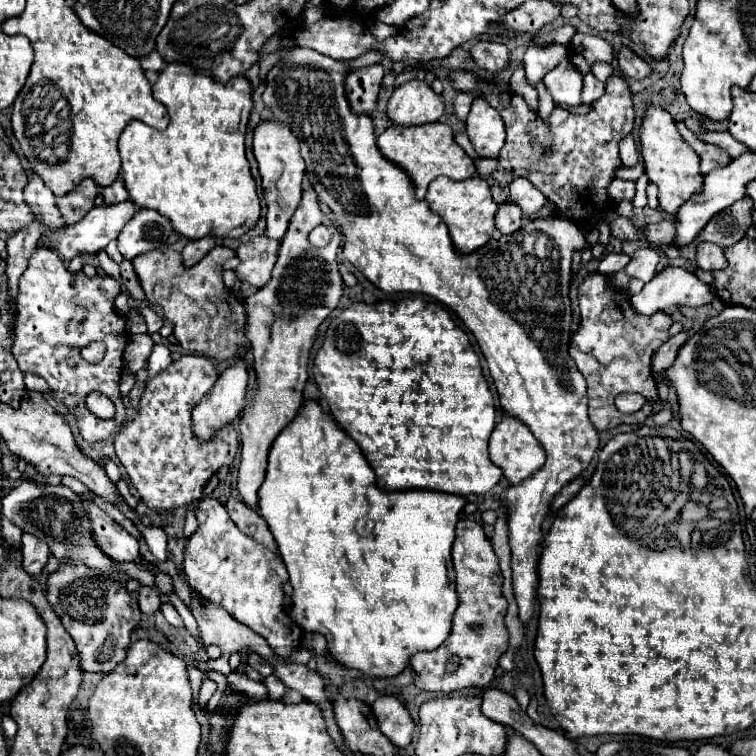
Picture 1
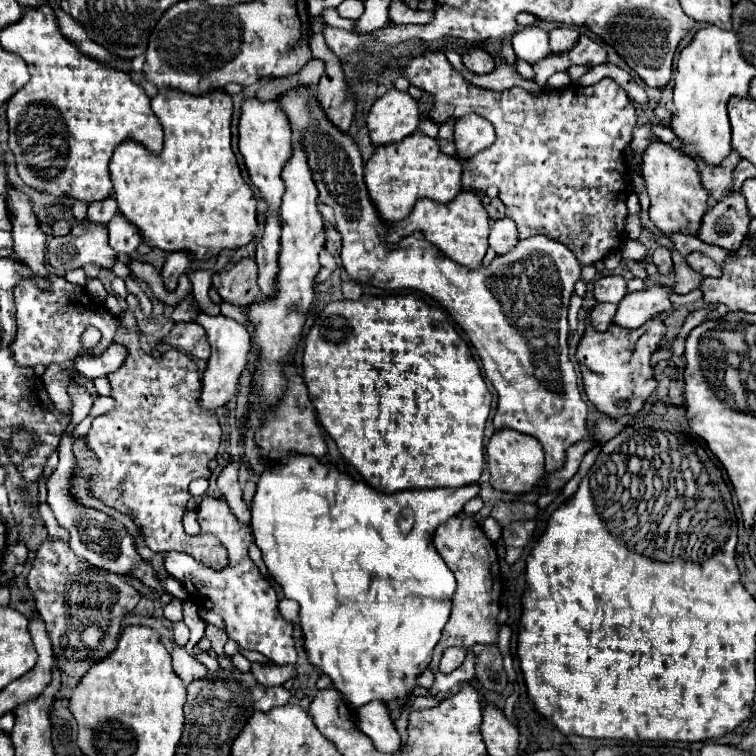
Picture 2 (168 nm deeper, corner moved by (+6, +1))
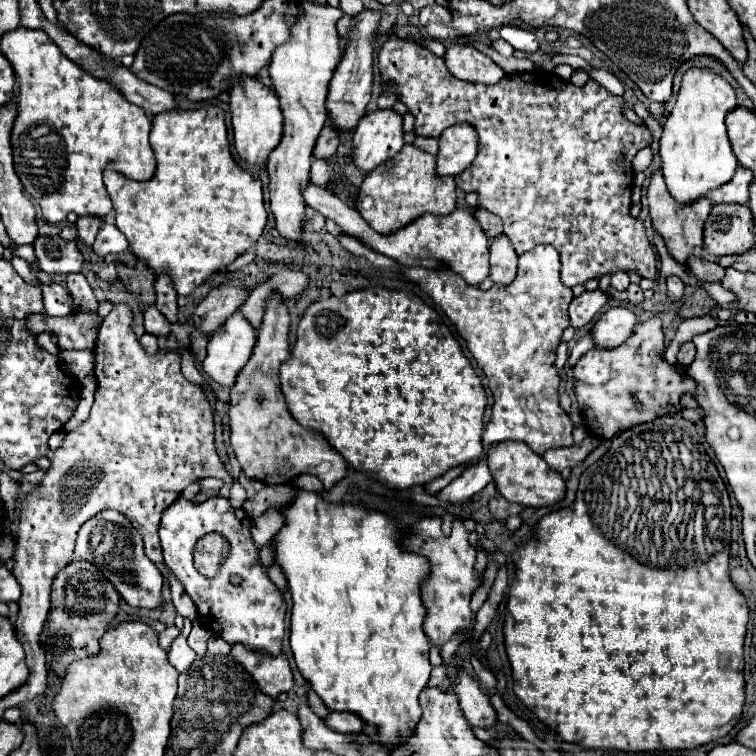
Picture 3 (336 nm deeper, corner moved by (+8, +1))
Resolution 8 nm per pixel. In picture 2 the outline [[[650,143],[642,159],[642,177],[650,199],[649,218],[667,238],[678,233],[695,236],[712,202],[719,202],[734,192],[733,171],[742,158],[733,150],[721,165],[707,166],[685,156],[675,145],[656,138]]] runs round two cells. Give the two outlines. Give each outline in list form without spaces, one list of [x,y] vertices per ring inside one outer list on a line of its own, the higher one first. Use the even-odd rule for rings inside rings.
[[[656,138],[650,143],[642,159],[642,177],[650,199],[649,218],[667,238],[678,233],[695,236],[712,204],[709,191],[701,183],[696,161],[682,154],[675,145]]]
[[[733,150],[725,160],[722,160],[721,165],[707,166],[704,162],[696,161],[701,183],[706,191],[709,191],[711,202],[716,203],[732,195],[733,171],[741,159],[740,154]]]

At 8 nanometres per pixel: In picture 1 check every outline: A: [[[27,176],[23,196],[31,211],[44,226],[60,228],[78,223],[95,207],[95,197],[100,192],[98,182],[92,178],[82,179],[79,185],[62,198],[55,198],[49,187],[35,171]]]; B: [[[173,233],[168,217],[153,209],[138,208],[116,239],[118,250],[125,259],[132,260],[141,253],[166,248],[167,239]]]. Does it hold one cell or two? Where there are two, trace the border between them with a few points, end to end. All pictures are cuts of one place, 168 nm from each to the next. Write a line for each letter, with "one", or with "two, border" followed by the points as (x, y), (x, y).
A: two, border (56, 198), (56, 207), (66, 225)
B: one

